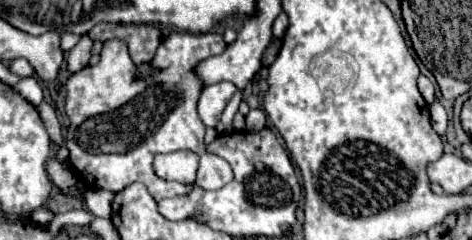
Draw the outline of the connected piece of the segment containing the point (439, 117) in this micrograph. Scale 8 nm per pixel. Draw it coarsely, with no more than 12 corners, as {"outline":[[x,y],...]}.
{"outline":[[439,101],[429,105],[431,125],[443,135],[447,111]]}

